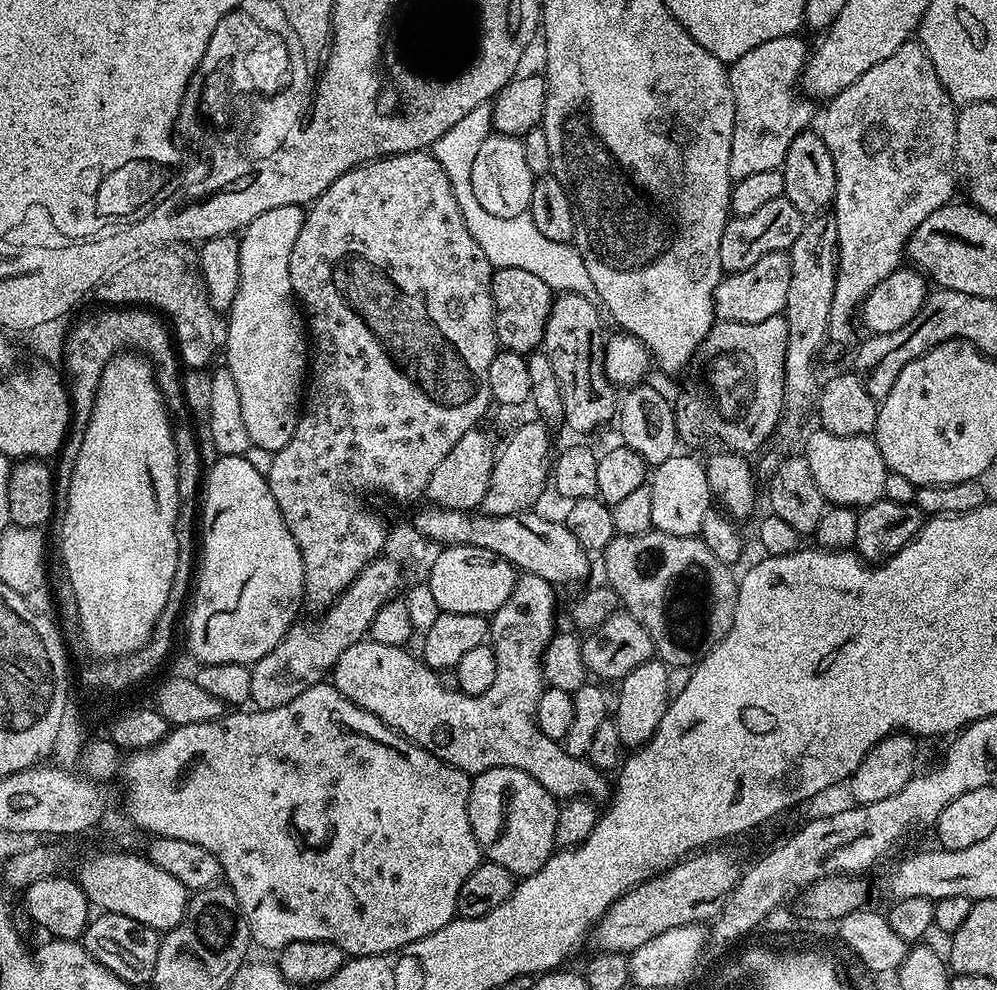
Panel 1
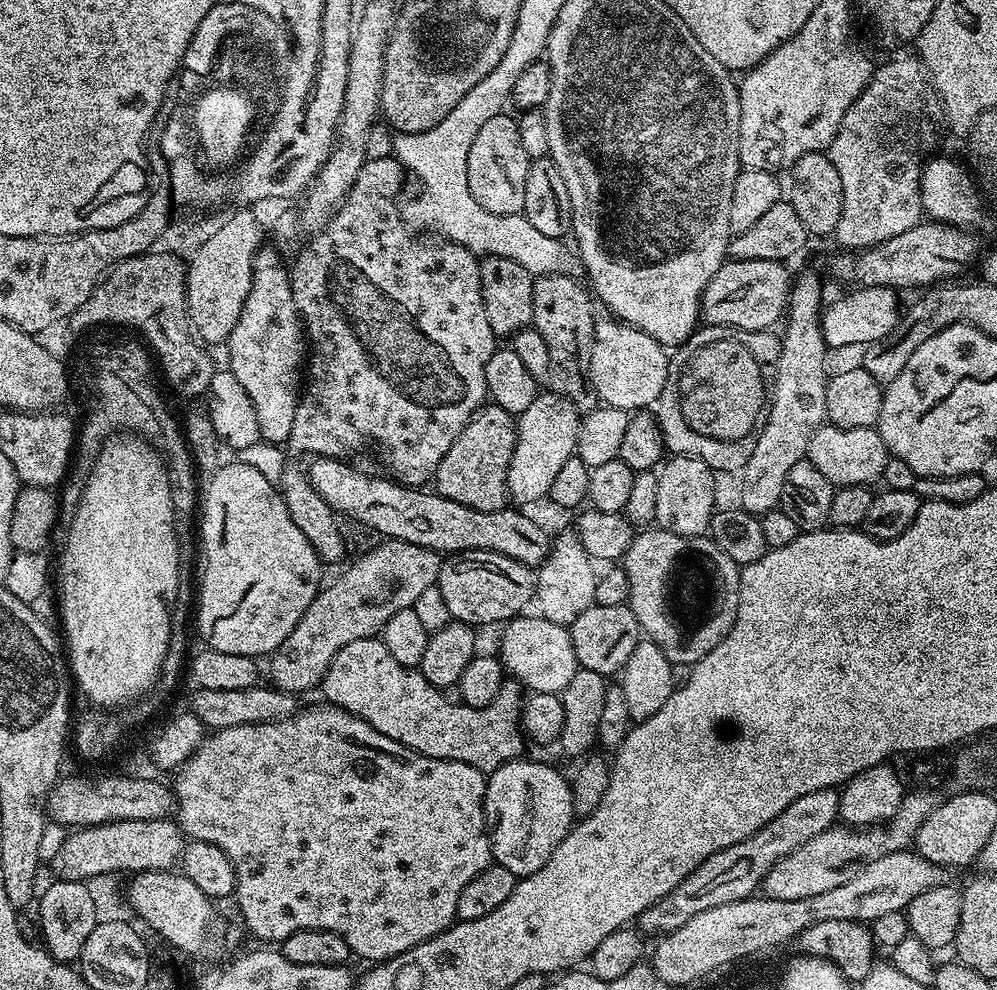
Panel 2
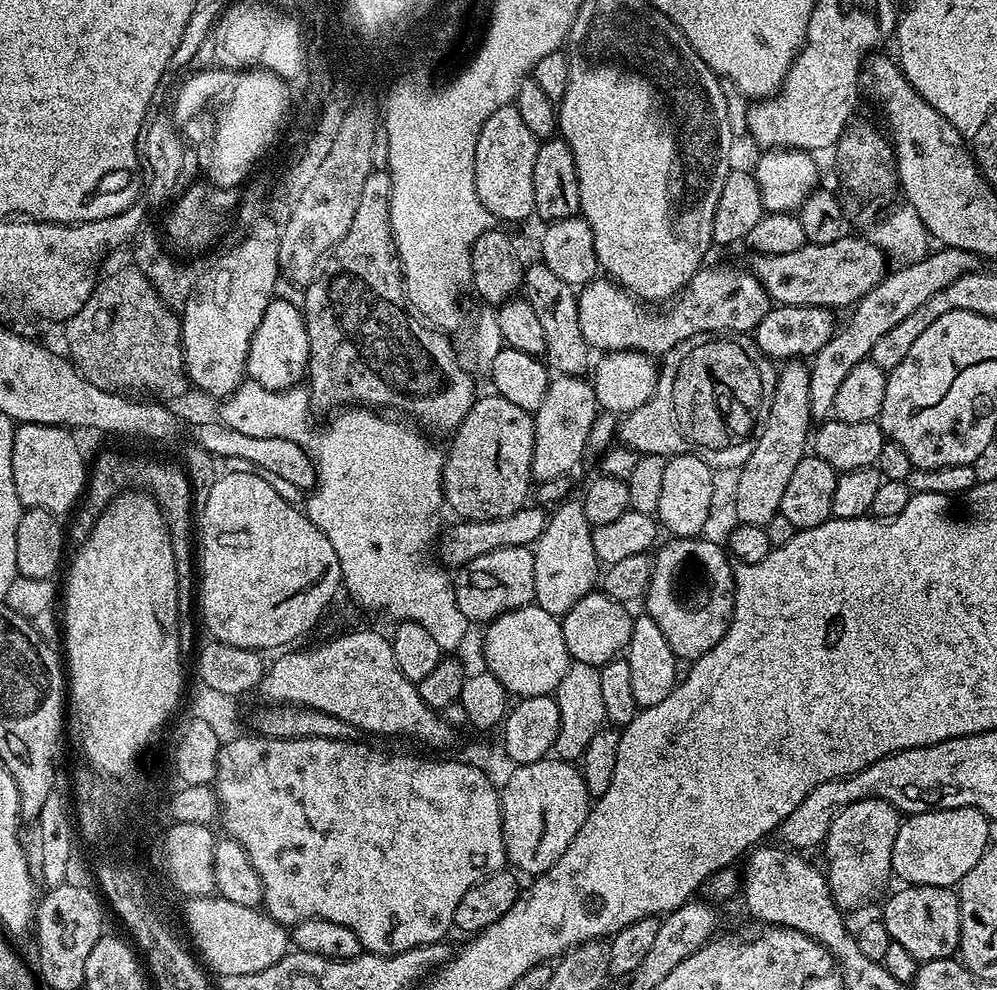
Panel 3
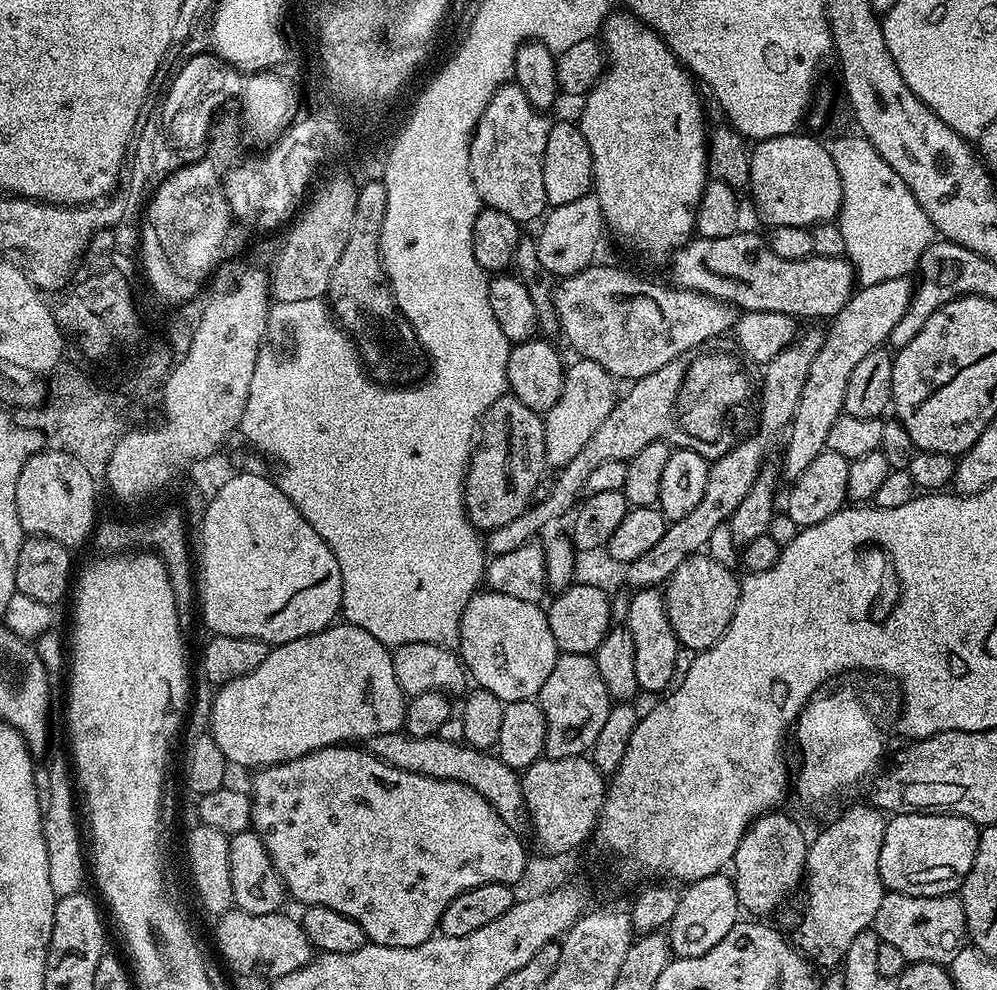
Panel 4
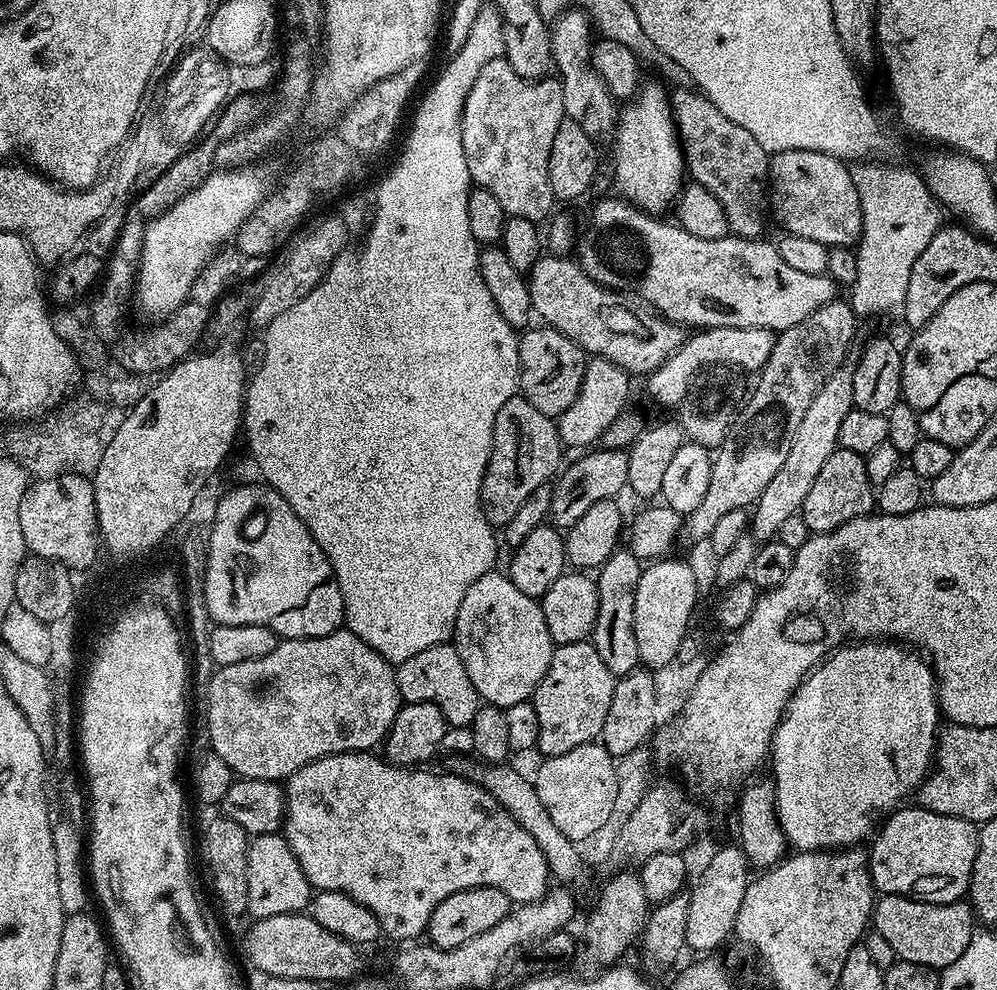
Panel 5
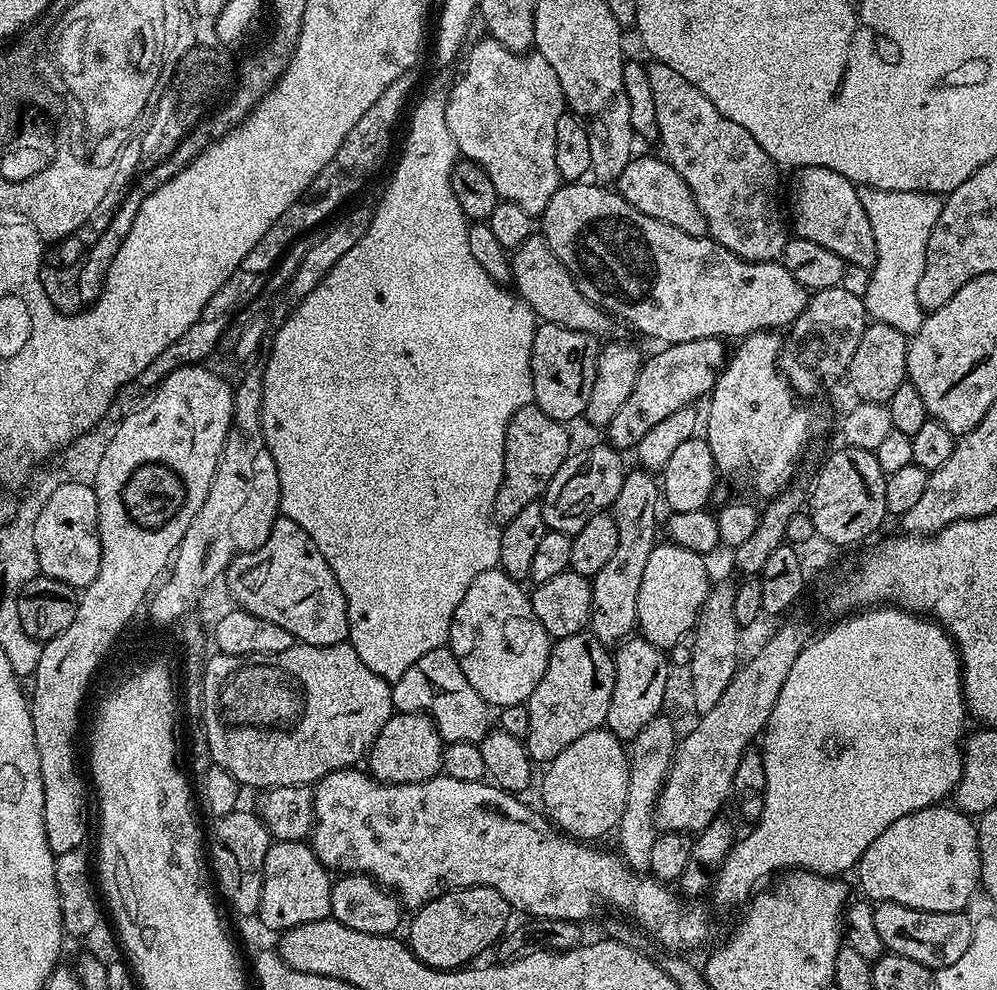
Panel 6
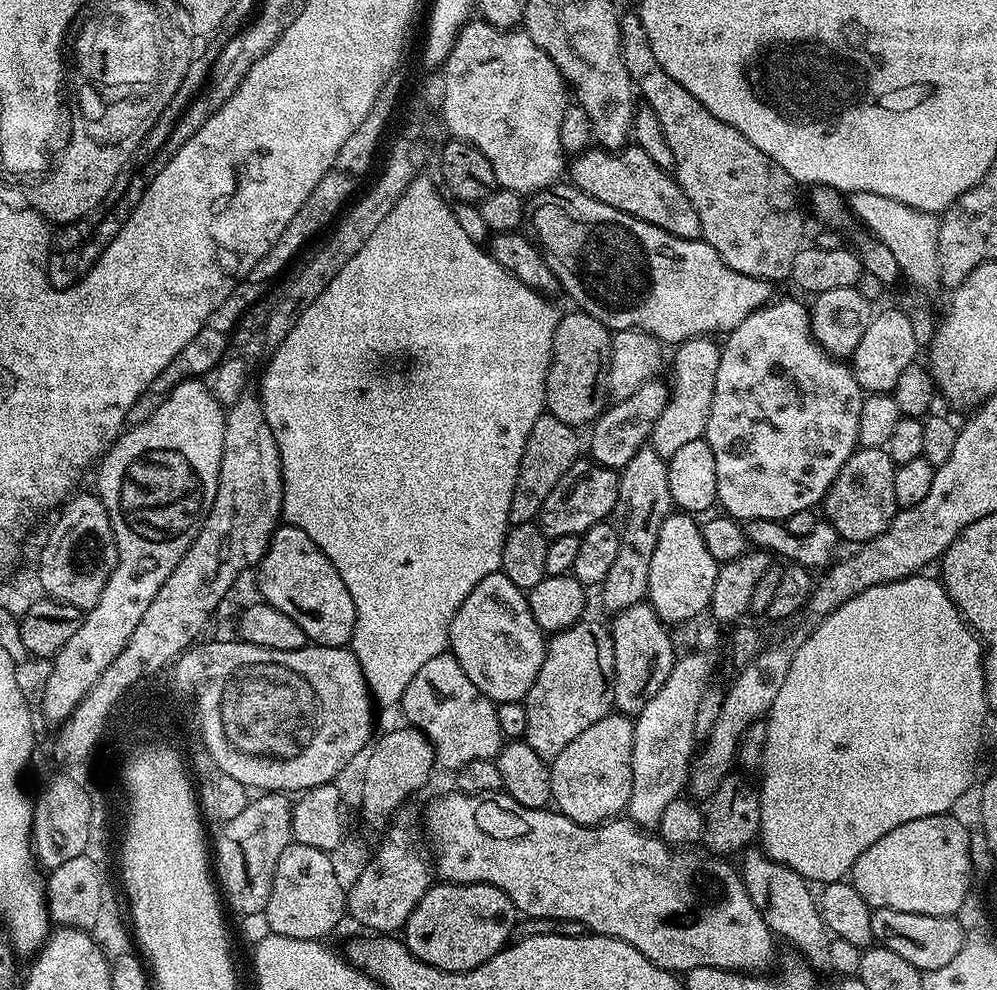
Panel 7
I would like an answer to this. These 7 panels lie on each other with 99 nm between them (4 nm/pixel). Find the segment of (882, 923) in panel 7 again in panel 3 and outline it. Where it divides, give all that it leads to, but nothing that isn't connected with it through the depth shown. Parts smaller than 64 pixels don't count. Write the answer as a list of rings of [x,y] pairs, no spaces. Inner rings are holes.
[[[917,884],[904,886],[901,889],[901,892],[894,893],[885,902],[884,913],[882,913],[883,922],[890,934],[892,943],[910,950],[910,954],[914,954],[914,958],[918,962],[955,957],[960,946],[960,931],[962,930],[960,898],[957,889],[955,887],[918,886]]]

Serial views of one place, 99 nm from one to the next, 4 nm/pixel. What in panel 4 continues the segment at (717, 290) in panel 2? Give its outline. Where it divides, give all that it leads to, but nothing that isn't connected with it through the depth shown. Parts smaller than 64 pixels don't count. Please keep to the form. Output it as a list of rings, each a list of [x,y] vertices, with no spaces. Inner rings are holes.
[[[599,264],[573,276],[563,277],[555,285],[554,303],[556,316],[560,320],[560,332],[576,351],[575,355],[598,362],[598,366],[605,368],[617,381],[635,382],[646,378],[646,374],[662,370],[662,366],[674,362],[674,358],[684,352],[691,352],[694,348],[723,337],[727,333],[724,331],[727,328],[729,331],[735,325],[737,313],[732,305],[725,304],[723,300],[715,300],[712,296],[703,296],[701,292],[691,292],[688,288],[679,286],[663,288],[662,285],[651,284],[632,272]]]

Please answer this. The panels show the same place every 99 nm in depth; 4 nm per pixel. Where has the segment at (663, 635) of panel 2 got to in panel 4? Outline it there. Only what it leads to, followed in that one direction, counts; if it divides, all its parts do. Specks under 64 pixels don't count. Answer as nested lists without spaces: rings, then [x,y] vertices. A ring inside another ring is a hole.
[[[707,554],[688,556],[686,562],[674,570],[672,577],[663,585],[662,595],[670,626],[680,646],[689,647],[697,653],[719,642],[738,606],[740,580],[736,574]]]

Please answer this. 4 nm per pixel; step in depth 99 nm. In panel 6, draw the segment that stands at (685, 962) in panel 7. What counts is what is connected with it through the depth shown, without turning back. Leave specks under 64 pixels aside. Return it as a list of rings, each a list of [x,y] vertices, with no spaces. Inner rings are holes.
[[[359,767],[339,768],[336,772],[326,774],[315,785],[312,794],[312,815],[315,823],[310,829],[310,846],[315,850],[316,856],[324,863],[324,867],[329,870],[341,868],[339,871],[344,874],[363,874],[371,876],[378,884],[383,884],[385,888],[394,890],[401,905],[405,909],[415,910],[421,908],[426,902],[438,898],[443,892],[455,892],[457,888],[493,888],[506,898],[506,902],[517,913],[525,912],[525,917],[539,918],[541,920],[574,920],[584,922],[587,916],[592,916],[596,908],[603,904],[609,904],[612,908],[620,908],[619,915],[635,922],[642,929],[644,935],[652,937],[653,941],[661,949],[667,950],[672,954],[687,953],[687,948],[696,948],[708,936],[708,912],[700,905],[700,902],[688,902],[681,899],[675,891],[671,892],[667,883],[661,882],[651,874],[641,875],[639,871],[630,870],[624,863],[624,857],[615,851],[603,852],[602,849],[589,846],[567,834],[561,835],[559,831],[550,823],[547,815],[535,812],[532,808],[527,808],[523,804],[519,795],[504,791],[503,788],[497,788],[491,782],[485,782],[483,779],[476,781],[459,781],[458,778],[452,778],[441,774],[430,778],[421,784],[383,784],[381,780],[376,780],[367,771]]]

